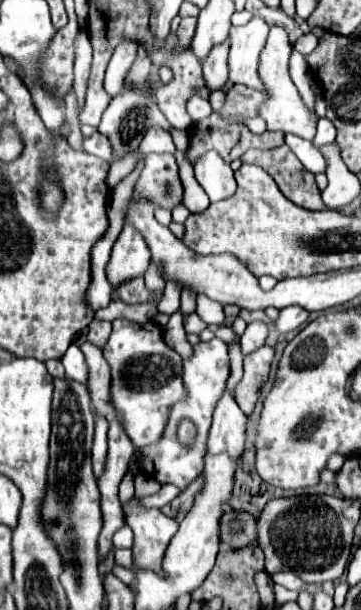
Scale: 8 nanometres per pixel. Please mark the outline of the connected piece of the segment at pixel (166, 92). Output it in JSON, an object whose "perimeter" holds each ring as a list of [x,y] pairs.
{"perimeter":[[[168,35],[166,47],[154,53],[154,63],[170,67],[174,73],[174,79],[156,91],[156,101],[172,127],[188,129],[190,117],[186,113],[186,101],[192,97],[194,87],[204,85],[204,79],[202,79],[202,67],[190,53],[190,49],[184,51],[180,57],[172,55],[174,43],[176,35]]]}

